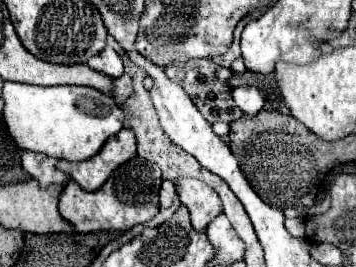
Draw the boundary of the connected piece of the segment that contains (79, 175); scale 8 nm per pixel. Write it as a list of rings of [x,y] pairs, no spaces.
[[[123,128],[119,134],[111,136],[103,148],[91,156],[89,160],[83,162],[65,162],[59,160],[57,168],[65,174],[71,176],[71,180],[75,180],[83,190],[93,192],[99,190],[105,180],[109,178],[109,174],[123,162],[131,160],[135,156],[135,134],[127,128]]]

